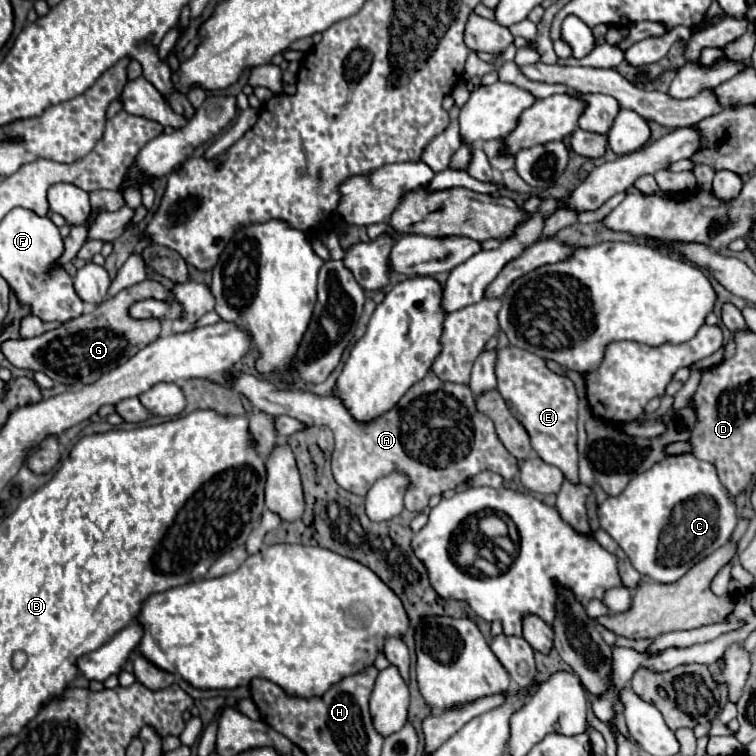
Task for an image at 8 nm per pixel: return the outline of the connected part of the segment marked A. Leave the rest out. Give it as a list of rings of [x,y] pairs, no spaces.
[[[238,371],[224,375],[222,381],[226,379],[234,379],[234,389],[244,393],[262,413],[290,415],[302,423],[328,425],[336,439],[332,475],[342,489],[360,497],[364,497],[380,477],[402,471],[410,481],[404,505],[408,511],[418,513],[428,505],[432,495],[452,491],[480,471],[494,471],[506,481],[518,473],[518,461],[496,439],[492,421],[478,411],[470,387],[444,383],[432,371],[428,371],[420,383],[412,385],[392,411],[366,425],[356,423],[338,397],[318,397],[296,389],[278,391],[268,379]]]

